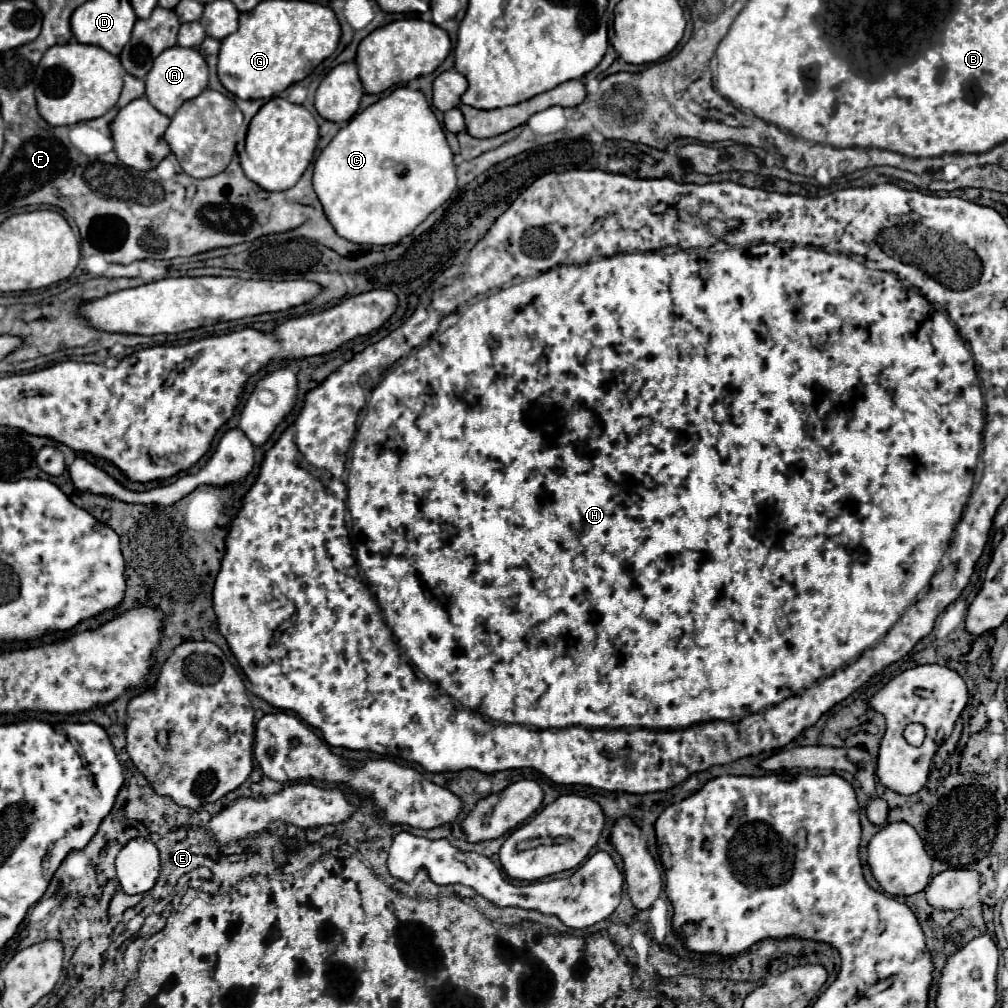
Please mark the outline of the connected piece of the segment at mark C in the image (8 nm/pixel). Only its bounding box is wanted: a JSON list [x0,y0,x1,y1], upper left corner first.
[313,86,455,244]

